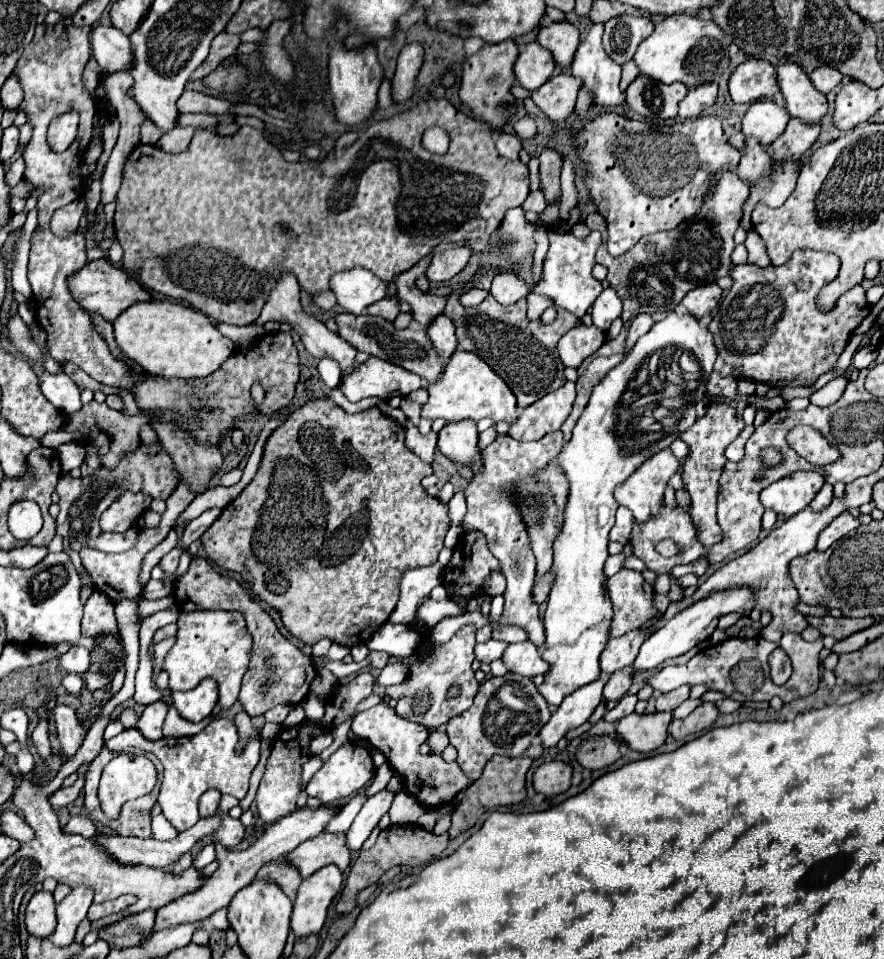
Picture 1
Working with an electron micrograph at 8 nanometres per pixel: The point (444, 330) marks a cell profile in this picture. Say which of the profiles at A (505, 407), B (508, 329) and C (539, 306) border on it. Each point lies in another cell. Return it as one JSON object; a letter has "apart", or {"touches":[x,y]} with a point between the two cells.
{"A":{"touches":[451,354]},"B":{"touches":[454,327]},"C":"apart"}

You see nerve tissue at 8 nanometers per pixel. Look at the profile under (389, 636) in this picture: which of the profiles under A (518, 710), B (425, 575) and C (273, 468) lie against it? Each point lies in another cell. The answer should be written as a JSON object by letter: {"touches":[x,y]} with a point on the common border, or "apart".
{"A":"apart","B":{"touches":[398,624]},"C":{"touches":[375,632]}}

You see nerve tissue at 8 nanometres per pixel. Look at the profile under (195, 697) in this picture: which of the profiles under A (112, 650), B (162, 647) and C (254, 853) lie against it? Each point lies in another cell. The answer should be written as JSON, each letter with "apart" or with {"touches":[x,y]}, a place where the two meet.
{"A":"apart","B":"apart","C":"apart"}

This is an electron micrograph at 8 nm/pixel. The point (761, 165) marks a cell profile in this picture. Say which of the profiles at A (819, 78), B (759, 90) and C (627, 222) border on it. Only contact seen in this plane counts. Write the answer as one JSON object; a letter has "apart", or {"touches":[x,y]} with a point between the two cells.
{"A":"apart","B":"apart","C":{"touches":[739,160]}}

